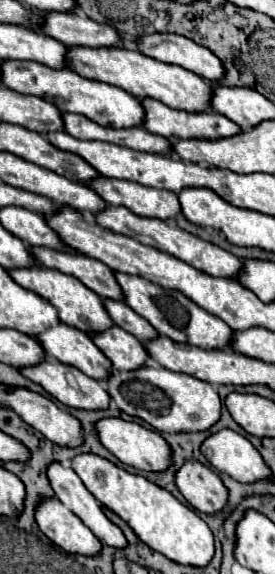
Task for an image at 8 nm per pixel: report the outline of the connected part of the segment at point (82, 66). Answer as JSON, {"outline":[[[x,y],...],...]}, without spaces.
{"outline":[[[69,46],[69,56],[65,56],[65,62],[79,76],[113,84],[113,86],[129,92],[135,98],[149,96],[171,108],[187,110],[187,112],[201,112],[201,110],[209,108],[211,86],[207,84],[207,80],[203,80],[201,76],[197,76],[181,66],[153,60],[135,50],[125,50],[125,48],[117,48],[117,46],[109,46],[109,48]]]}

